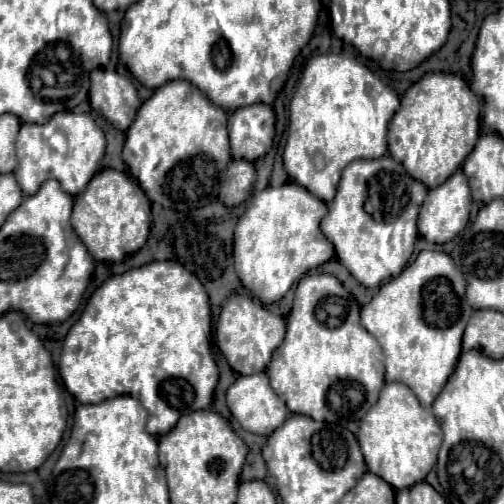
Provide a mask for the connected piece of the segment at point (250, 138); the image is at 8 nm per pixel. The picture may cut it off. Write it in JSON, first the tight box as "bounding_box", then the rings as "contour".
{"bounding_box":[229,103,275,161],"contour":[[[257,103],[229,113],[229,139],[233,159],[257,161],[271,149],[273,135],[275,113],[271,105]]]}

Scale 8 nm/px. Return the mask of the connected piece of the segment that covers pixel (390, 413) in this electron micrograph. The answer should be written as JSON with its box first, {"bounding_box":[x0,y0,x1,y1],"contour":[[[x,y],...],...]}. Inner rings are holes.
{"bounding_box":[357,383,441,489],"contour":[[[385,383],[379,401],[359,421],[357,439],[367,469],[395,489],[407,489],[421,483],[437,463],[441,447],[441,427],[431,411],[421,407],[415,393],[403,383]]]}

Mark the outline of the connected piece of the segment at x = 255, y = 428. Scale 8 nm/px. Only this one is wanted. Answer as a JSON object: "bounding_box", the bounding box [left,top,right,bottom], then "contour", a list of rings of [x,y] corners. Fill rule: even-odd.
{"bounding_box":[227,373,287,435],"contour":[[[265,373],[237,377],[237,381],[227,389],[227,407],[245,431],[259,435],[271,435],[271,431],[275,431],[275,427],[279,427],[287,417],[287,405],[271,389],[269,377]]]}

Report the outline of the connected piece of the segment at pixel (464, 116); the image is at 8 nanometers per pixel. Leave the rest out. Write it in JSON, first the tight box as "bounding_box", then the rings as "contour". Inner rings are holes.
{"bounding_box":[389,73,479,187],"contour":[[[427,73],[401,97],[401,109],[395,113],[389,125],[389,153],[399,161],[405,171],[419,179],[423,185],[437,187],[445,183],[473,151],[479,137],[479,97],[469,89],[469,85],[459,75],[451,73]]]}

